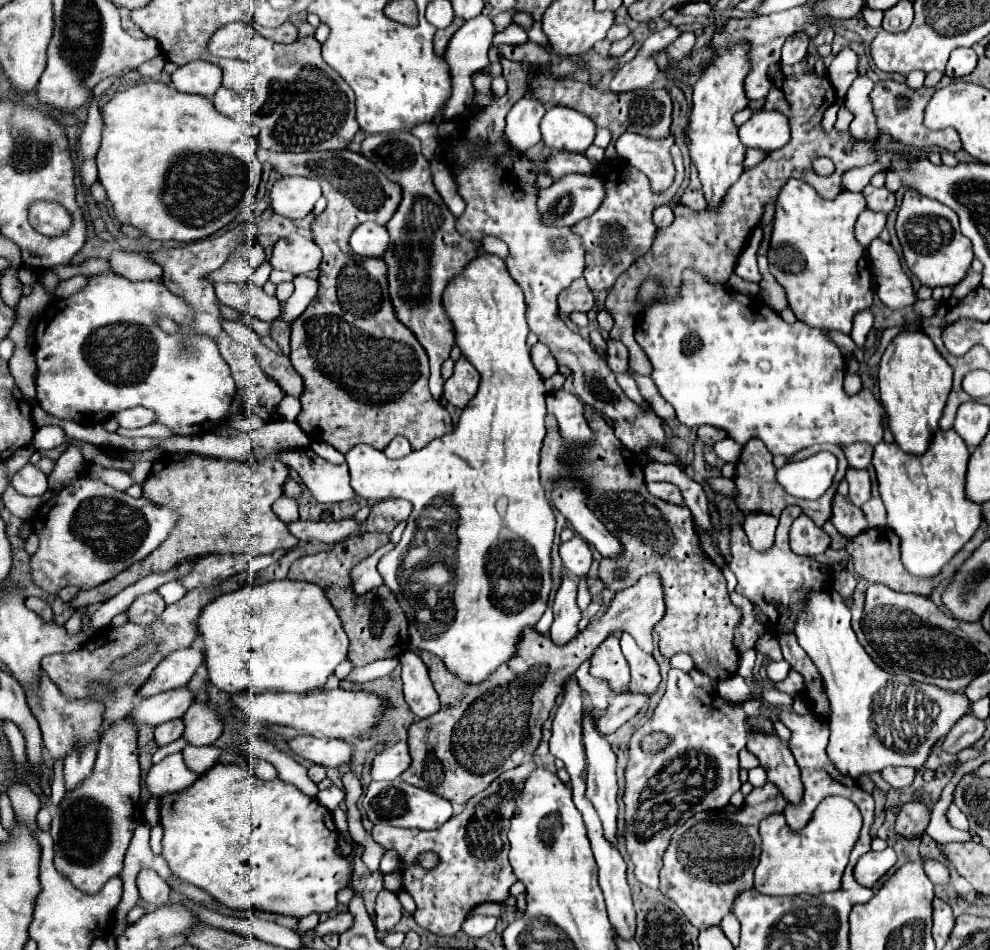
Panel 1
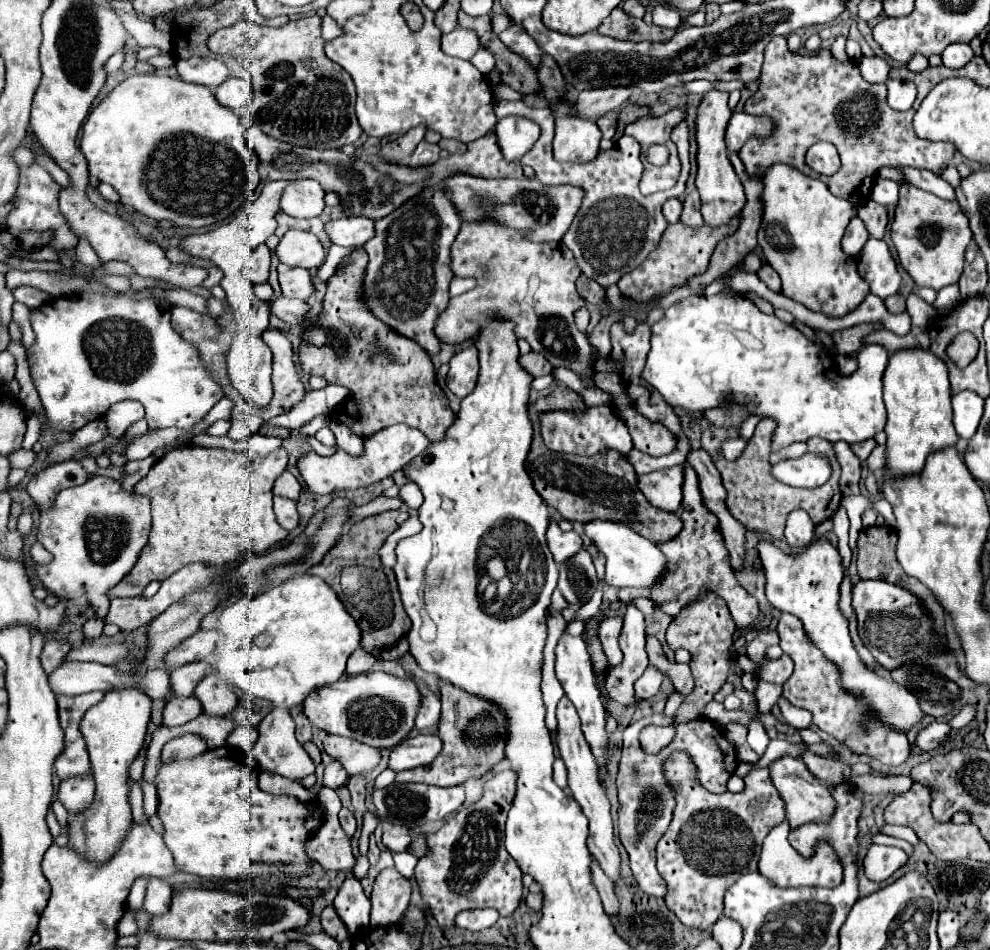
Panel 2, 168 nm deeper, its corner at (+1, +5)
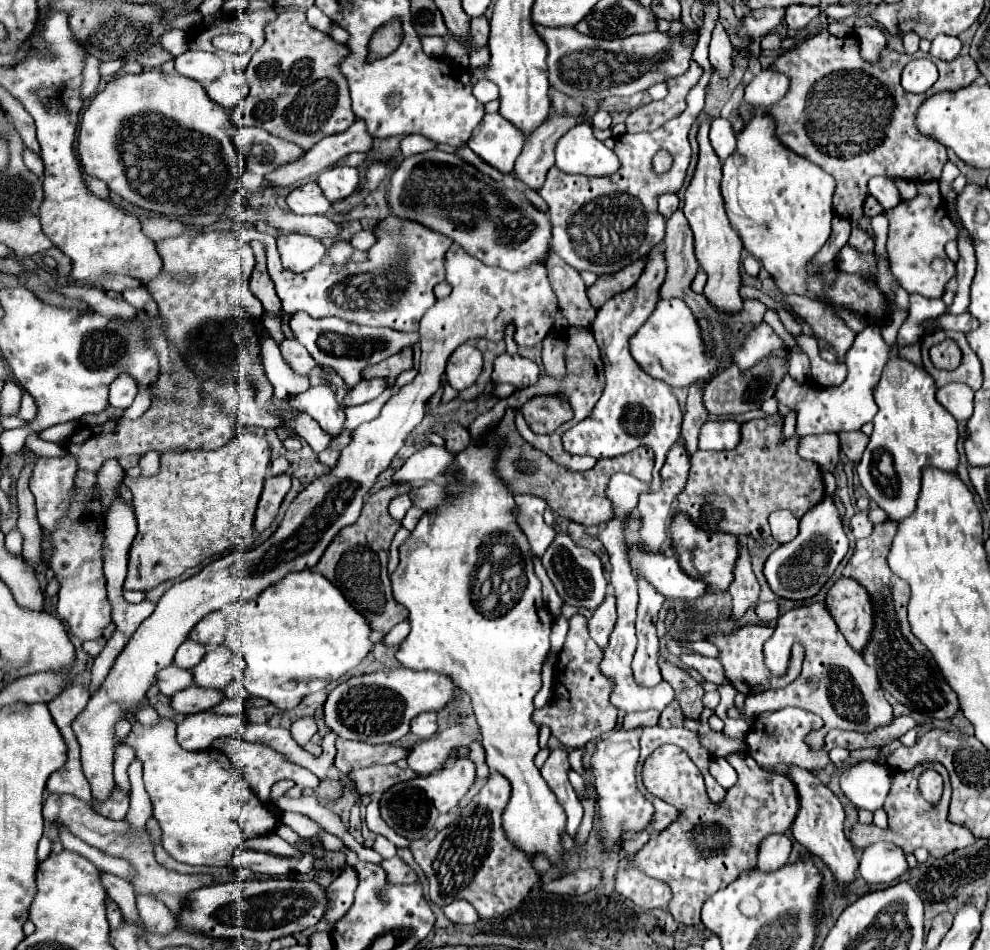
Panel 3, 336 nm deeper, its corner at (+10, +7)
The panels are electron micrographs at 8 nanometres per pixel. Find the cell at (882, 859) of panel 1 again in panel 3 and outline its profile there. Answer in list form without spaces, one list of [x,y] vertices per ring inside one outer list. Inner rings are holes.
[[[890,842],[870,844],[860,856],[860,874],[868,884],[890,884],[906,870],[904,850]]]

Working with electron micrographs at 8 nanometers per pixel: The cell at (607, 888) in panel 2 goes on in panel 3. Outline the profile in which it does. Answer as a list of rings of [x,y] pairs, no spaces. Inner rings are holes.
[[[566,748],[552,750],[550,756],[548,756],[548,762],[540,768],[542,778],[554,790],[558,802],[566,810],[566,816],[568,816],[566,832],[568,832],[568,836],[572,836],[576,840],[576,834],[578,834],[578,826],[582,822],[584,808],[578,802],[578,798],[574,794],[574,788],[568,782],[568,770],[570,770],[570,762],[568,762],[568,750]]]

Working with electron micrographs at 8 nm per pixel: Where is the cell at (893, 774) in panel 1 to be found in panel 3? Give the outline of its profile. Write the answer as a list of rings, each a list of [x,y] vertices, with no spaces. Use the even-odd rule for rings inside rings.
[[[810,602],[782,614],[776,620],[774,630],[786,630],[786,632],[774,632],[772,636],[792,636],[792,642],[804,646],[806,656],[804,656],[802,672],[794,682],[790,682],[784,688],[766,690],[748,696],[746,706],[740,710],[742,718],[754,720],[762,712],[774,712],[786,706],[796,706],[818,714],[824,720],[826,730],[840,728],[840,730],[854,730],[864,734],[874,732],[878,726],[886,726],[894,720],[892,706],[884,698],[884,692],[876,678],[876,670],[870,668],[864,662],[864,658],[858,652],[854,652],[852,646],[846,642],[826,602]]]

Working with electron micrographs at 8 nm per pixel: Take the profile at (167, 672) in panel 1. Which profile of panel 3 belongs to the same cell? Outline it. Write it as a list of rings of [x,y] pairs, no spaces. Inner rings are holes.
[[[212,612],[194,626],[188,638],[204,646],[218,646],[224,642],[224,636],[226,636],[226,620],[220,612]]]

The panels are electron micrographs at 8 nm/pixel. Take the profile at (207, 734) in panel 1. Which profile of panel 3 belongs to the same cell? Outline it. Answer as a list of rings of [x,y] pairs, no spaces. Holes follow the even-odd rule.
[[[218,646],[192,670],[192,678],[196,686],[224,690],[232,680],[232,672],[242,672],[242,666],[244,660],[240,654],[232,654],[228,648]]]

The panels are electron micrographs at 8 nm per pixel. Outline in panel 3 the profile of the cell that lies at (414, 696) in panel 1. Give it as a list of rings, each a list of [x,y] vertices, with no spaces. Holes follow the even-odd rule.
[[[426,712],[420,714],[418,718],[414,718],[414,722],[410,722],[410,730],[412,734],[416,734],[418,738],[428,738],[436,732],[436,714],[434,712]]]

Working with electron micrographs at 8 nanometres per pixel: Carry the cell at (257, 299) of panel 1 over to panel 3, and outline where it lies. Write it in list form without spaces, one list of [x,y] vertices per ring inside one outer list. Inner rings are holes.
[[[296,312],[290,316],[290,330],[294,338],[310,352],[310,356],[326,368],[332,368],[350,388],[354,388],[362,376],[360,370],[368,364],[376,364],[380,360],[386,360],[388,356],[394,356],[404,346],[414,346],[418,342],[418,334],[402,334],[390,328],[372,328],[372,326],[358,326],[340,318],[312,318],[306,312]],[[328,336],[342,336],[344,346],[334,346]]]

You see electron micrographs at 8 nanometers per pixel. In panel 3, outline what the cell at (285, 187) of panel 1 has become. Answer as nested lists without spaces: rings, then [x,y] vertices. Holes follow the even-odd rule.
[[[306,182],[288,192],[286,204],[294,214],[324,214],[330,208],[330,202],[324,198],[316,182]]]

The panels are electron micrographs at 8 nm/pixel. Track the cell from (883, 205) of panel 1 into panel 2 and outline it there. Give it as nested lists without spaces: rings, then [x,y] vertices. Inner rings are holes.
[[[867,200],[867,204],[859,206],[857,216],[865,222],[871,238],[877,238],[877,240],[883,238],[885,226],[887,226],[887,208],[883,208],[881,204],[875,204],[873,200]]]

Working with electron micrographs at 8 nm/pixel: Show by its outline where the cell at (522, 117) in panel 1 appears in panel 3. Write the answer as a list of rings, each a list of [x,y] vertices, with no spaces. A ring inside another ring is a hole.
[[[486,114],[480,126],[468,140],[468,146],[490,166],[500,172],[512,172],[514,162],[524,146],[522,134],[516,126],[510,126],[502,114]]]

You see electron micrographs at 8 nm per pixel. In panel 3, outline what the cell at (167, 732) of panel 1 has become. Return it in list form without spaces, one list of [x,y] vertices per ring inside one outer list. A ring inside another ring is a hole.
[[[190,686],[186,690],[176,692],[170,700],[172,700],[174,712],[178,712],[178,714],[194,714],[194,712],[204,712],[204,710],[216,706],[222,700],[222,692]]]

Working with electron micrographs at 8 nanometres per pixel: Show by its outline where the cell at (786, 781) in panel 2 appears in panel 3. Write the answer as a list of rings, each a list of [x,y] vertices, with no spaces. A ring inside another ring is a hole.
[[[788,766],[788,778],[794,782],[796,790],[798,790],[798,814],[792,822],[792,836],[810,852],[810,854],[818,854],[826,866],[834,872],[834,876],[838,878],[838,882],[848,884],[854,880],[856,868],[858,868],[858,858],[854,854],[854,848],[850,844],[850,840],[844,836],[844,808],[840,804],[840,800],[832,794],[832,790],[828,786],[824,786],[812,772],[802,770],[798,766]]]

